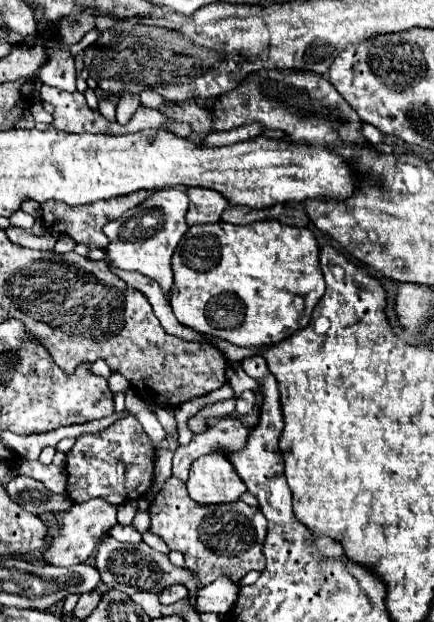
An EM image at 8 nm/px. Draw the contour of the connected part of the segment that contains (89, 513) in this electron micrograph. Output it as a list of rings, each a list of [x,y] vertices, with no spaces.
[[[95,497],[87,503],[75,503],[67,513],[65,513],[65,519],[63,519],[63,527],[59,531],[59,535],[51,541],[47,553],[45,553],[45,561],[49,565],[59,565],[59,567],[71,567],[75,563],[85,563],[93,549],[97,547],[97,543],[107,537],[107,531],[111,527],[115,527],[117,523],[117,505],[109,503],[107,499],[103,497]]]

